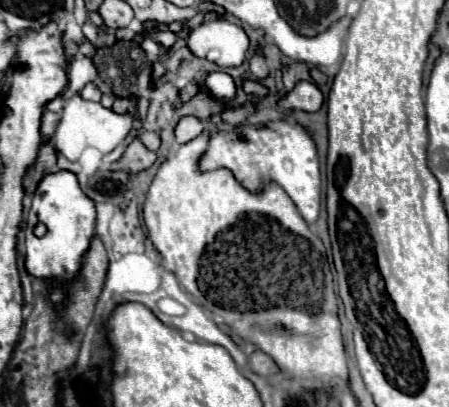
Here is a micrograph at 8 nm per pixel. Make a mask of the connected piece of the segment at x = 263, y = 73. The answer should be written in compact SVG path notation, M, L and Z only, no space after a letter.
M259 55L249 57L249 67L251 67L251 73L255 75L257 81L263 81L263 79L269 75L269 69L267 69L263 57L259 57Z

